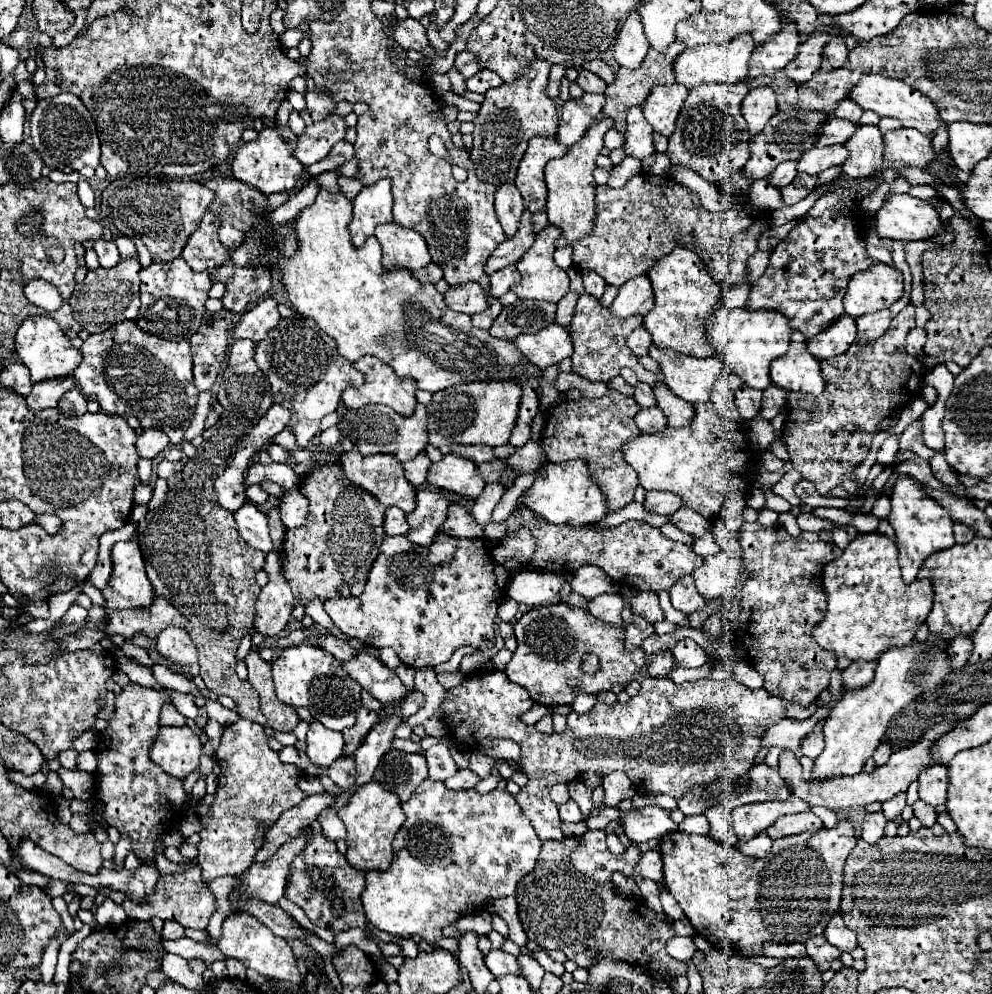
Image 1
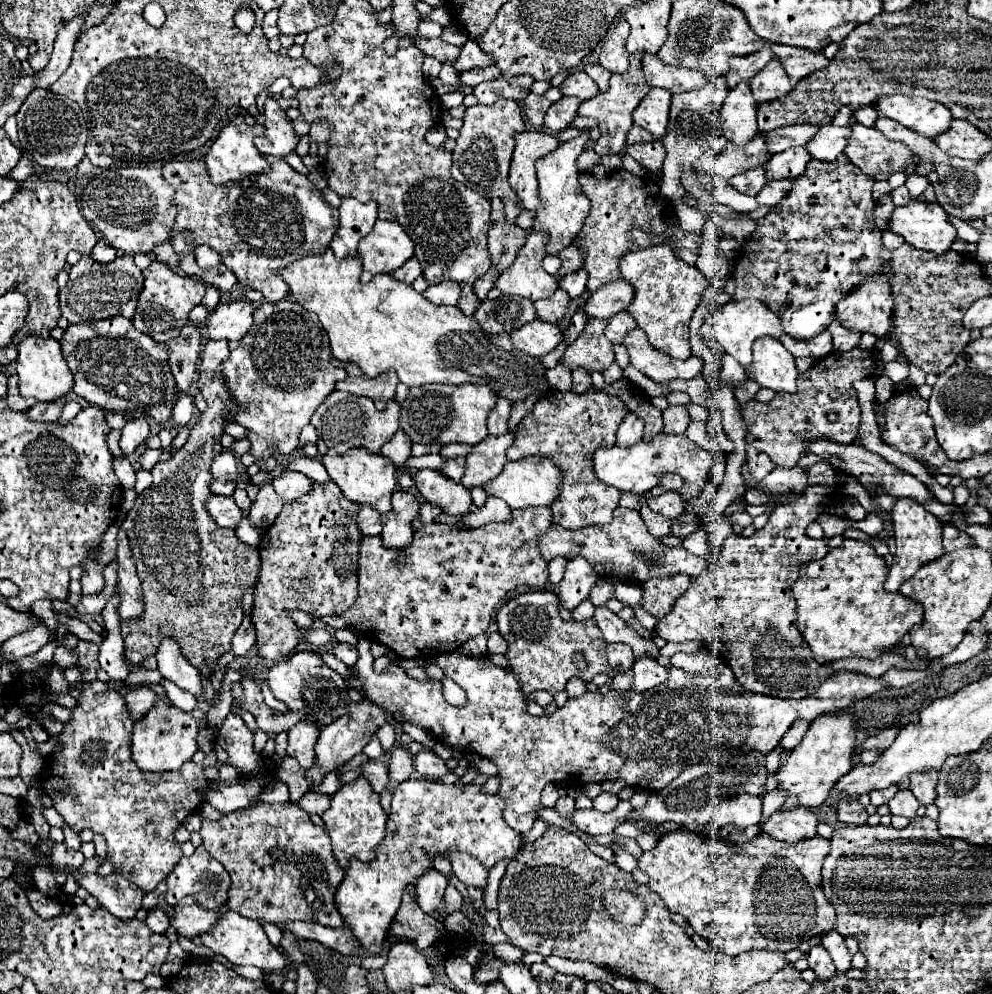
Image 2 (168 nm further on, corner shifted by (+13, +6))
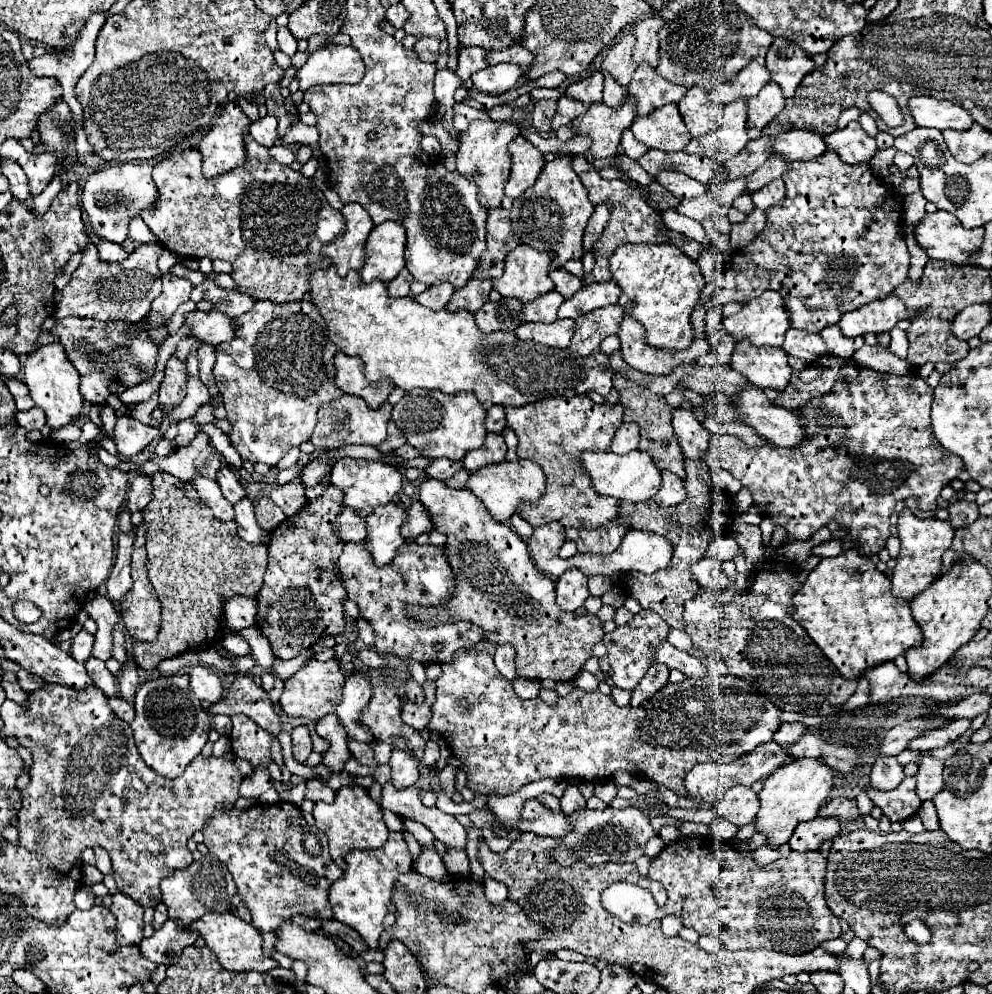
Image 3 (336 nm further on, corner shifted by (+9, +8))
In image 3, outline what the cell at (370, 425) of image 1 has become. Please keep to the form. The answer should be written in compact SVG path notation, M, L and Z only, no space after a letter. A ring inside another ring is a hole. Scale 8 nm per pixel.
M343 394L341 398L321 406L319 410L319 422L315 426L315 432L311 436L311 442L315 444L317 450L327 450L327 448L341 448L349 444L369 444L369 446L379 446L385 436L387 436L387 422L391 418L391 404L385 402L377 410L371 410L363 398L359 396L349 396Z

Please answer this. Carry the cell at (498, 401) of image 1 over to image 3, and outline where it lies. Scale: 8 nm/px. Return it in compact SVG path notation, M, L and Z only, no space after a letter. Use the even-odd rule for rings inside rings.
M411 390L393 406L391 412L397 428L403 428L407 444L417 448L423 458L445 456L455 462L463 460L469 450L475 450L485 442L485 416L487 410L473 392L443 394L437 390Z

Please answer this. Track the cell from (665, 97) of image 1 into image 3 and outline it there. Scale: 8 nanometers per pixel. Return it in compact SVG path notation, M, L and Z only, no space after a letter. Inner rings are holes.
M675 104L661 106L643 118L635 118L631 132L647 148L657 148L665 152L685 150L691 140L687 126L683 124Z

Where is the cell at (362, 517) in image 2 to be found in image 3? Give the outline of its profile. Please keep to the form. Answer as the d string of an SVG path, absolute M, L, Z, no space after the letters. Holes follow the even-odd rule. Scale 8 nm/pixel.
M343 508L335 522L335 534L343 542L361 542L367 536L367 522L355 510Z

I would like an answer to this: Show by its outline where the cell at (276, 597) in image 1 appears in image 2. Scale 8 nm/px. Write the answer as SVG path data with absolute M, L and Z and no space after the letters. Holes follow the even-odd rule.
M245 614L241 626L237 628L233 640L231 640L231 650L235 656L243 656L253 644L255 644L255 628L253 628L253 620L249 614Z

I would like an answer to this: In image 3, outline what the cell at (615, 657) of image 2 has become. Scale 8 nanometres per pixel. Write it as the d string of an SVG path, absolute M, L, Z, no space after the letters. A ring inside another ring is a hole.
M641 610L625 626L617 626L617 630L605 634L603 644L607 648L607 660L609 660L609 678L617 688L623 690L633 690L649 666L655 662L653 650L657 650L657 642L663 642L669 634L669 626L655 612L650 610Z

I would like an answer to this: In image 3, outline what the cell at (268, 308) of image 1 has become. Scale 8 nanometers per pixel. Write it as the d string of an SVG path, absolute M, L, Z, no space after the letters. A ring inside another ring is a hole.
M189 312L185 314L185 324L191 326L191 334L205 344L217 346L221 342L229 342L235 336L235 328L231 326L231 318L223 312Z

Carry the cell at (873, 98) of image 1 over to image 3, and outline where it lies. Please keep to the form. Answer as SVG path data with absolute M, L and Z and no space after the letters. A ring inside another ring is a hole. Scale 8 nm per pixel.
M917 96L909 100L909 112L917 126L937 128L937 130L969 130L975 120L959 104L949 100L937 100L933 96Z

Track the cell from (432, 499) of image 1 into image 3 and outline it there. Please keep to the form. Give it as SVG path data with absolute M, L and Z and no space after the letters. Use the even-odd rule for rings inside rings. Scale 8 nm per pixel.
M389 502L379 506L367 518L369 534L363 540L375 566L385 566L393 560L397 548L403 544L401 526L405 522L405 506Z

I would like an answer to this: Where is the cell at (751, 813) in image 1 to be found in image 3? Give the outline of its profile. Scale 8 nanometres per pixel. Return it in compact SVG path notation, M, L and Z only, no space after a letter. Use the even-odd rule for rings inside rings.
M733 786L717 799L712 811L717 818L727 820L735 826L743 826L753 822L759 810L757 794L747 786Z

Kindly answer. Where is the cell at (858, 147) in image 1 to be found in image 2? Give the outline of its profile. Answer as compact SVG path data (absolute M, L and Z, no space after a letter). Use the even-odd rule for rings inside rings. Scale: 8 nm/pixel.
M849 120L847 126L839 128L839 126L823 126L817 136L813 136L813 140L809 140L809 144L805 146L811 154L811 158L815 160L823 160L823 162L833 162L837 160L839 154L845 152L845 144L849 140L849 132L853 132L853 120Z

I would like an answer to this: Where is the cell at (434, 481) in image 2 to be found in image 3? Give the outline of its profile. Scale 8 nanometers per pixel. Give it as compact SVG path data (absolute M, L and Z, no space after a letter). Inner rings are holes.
M423 480L419 488L419 500L427 508L433 528L437 532L443 532L447 536L445 542L445 556L447 562L457 578L457 590L453 590L449 602L445 606L405 606L407 614L425 624L437 624L437 622L453 622L453 620L467 620L483 630L483 638L493 642L493 644L511 644L517 652L515 664L517 664L517 674L523 678L531 680L545 680L551 678L555 682L565 682L573 680L585 660L593 656L593 646L603 640L603 628L601 620L591 614L575 616L571 612L563 612L557 608L555 602L555 582L547 576L543 576L531 562L527 544L521 536L517 536L507 524L497 524L483 502L471 494L469 490L453 490L447 488L439 480Z

